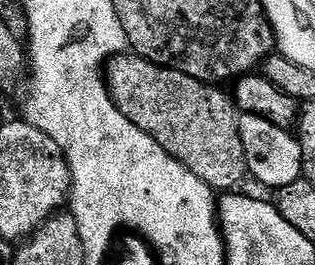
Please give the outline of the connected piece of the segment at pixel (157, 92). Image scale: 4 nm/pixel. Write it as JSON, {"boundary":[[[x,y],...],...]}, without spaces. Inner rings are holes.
{"boundary":[[[123,52],[115,54],[104,67],[106,87],[110,90],[110,99],[120,108],[128,120],[132,120],[134,130],[148,132],[157,146],[164,148],[174,157],[175,162],[182,162],[184,168],[192,171],[204,184],[208,184],[215,192],[230,192],[247,177],[246,157],[244,144],[240,144],[238,132],[239,115],[232,101],[231,95],[225,89],[209,82],[192,80],[192,76],[184,76],[184,72],[169,70],[163,66],[152,64],[144,60],[139,54]]]}

